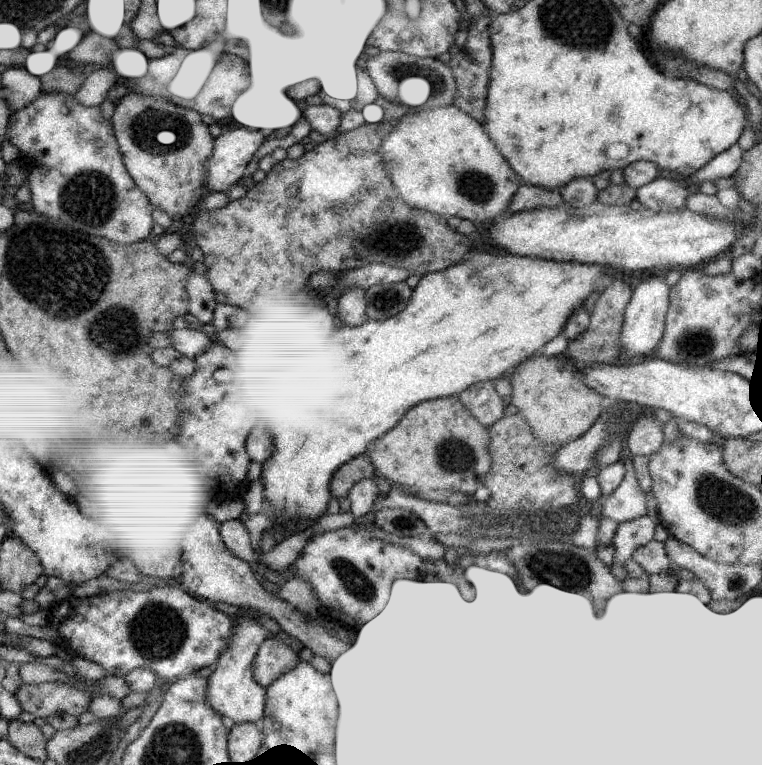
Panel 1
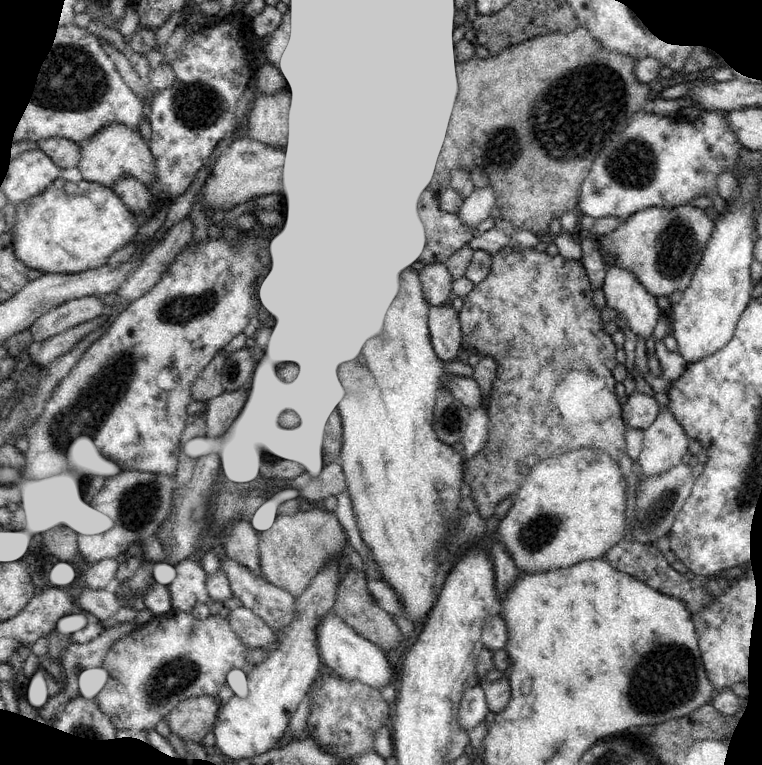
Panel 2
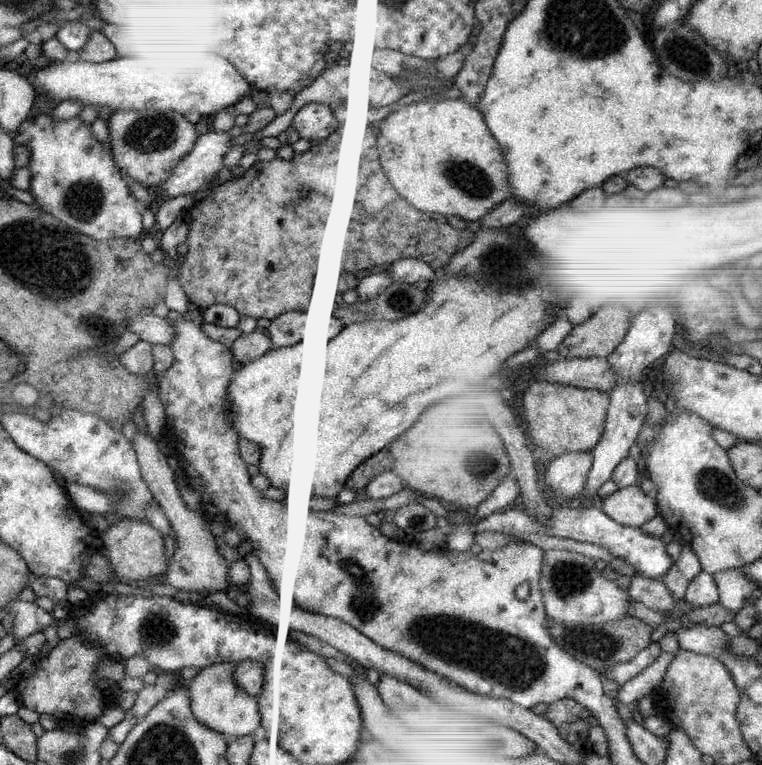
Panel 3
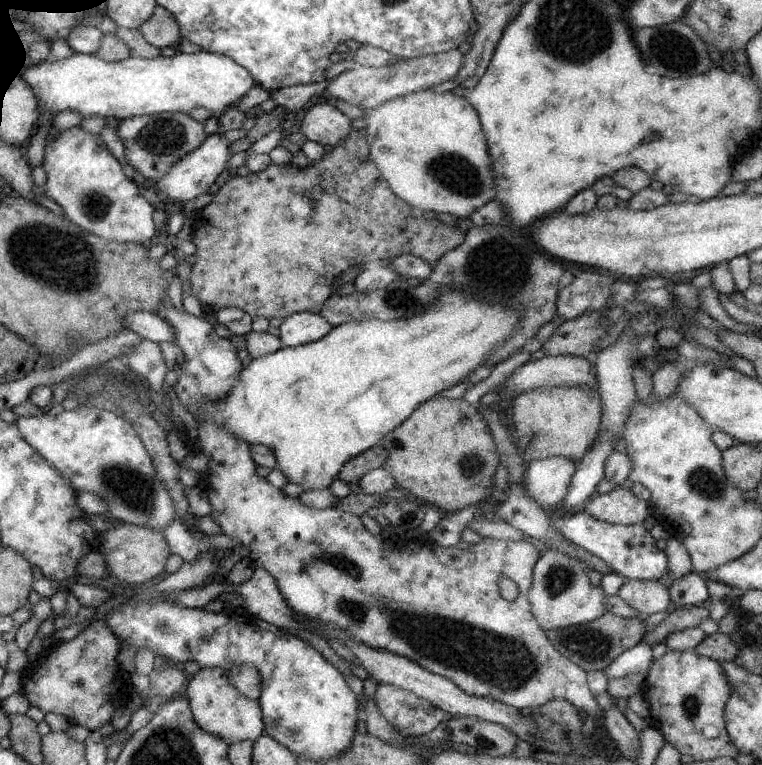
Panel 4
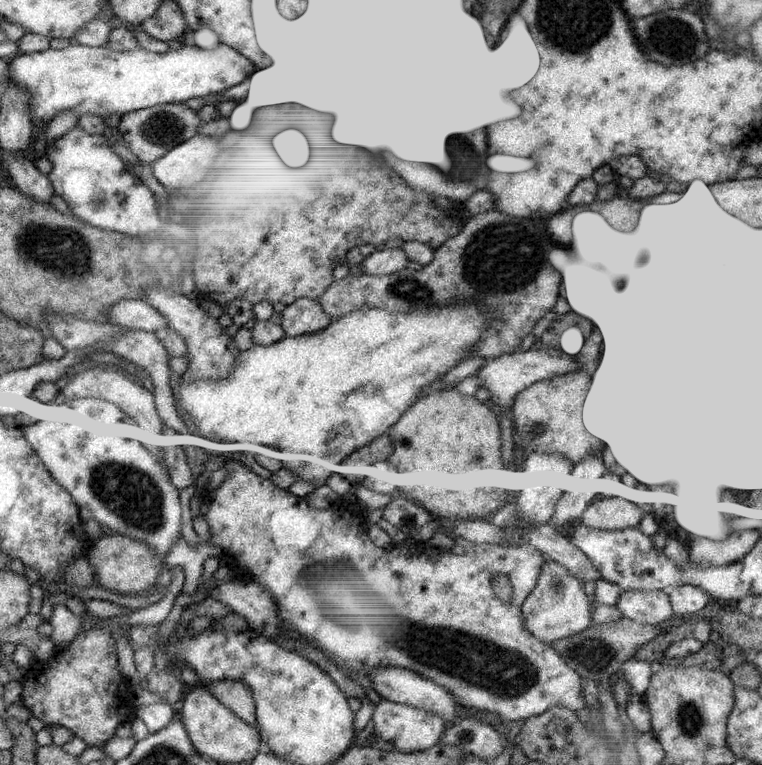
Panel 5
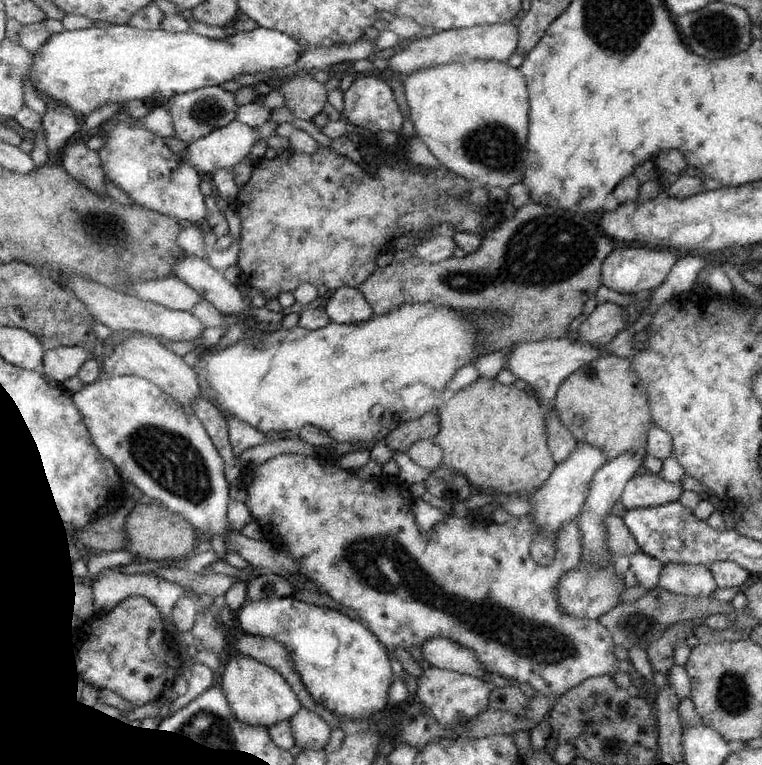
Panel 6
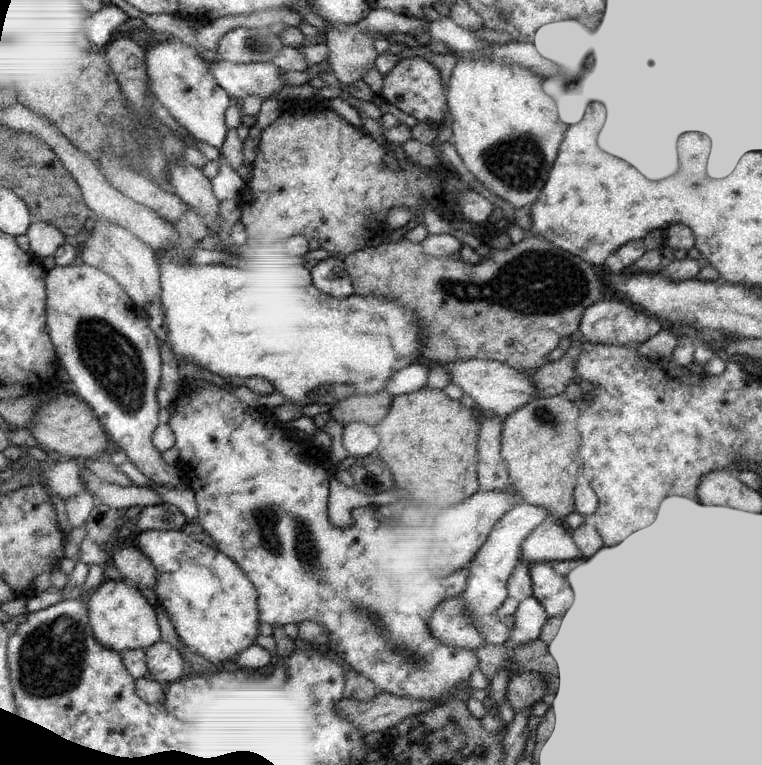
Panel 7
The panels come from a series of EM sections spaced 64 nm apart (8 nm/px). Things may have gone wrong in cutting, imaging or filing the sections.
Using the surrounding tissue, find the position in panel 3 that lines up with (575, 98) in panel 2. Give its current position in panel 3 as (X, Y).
(32, 271)

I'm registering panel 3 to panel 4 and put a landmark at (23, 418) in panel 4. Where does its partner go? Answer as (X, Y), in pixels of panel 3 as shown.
(13, 417)

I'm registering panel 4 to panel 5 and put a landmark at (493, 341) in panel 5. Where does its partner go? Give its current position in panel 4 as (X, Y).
(492, 350)

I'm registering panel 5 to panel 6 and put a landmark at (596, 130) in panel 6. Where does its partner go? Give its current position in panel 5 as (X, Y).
(551, 136)

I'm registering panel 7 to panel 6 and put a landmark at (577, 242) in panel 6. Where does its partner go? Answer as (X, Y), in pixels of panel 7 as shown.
(569, 283)

